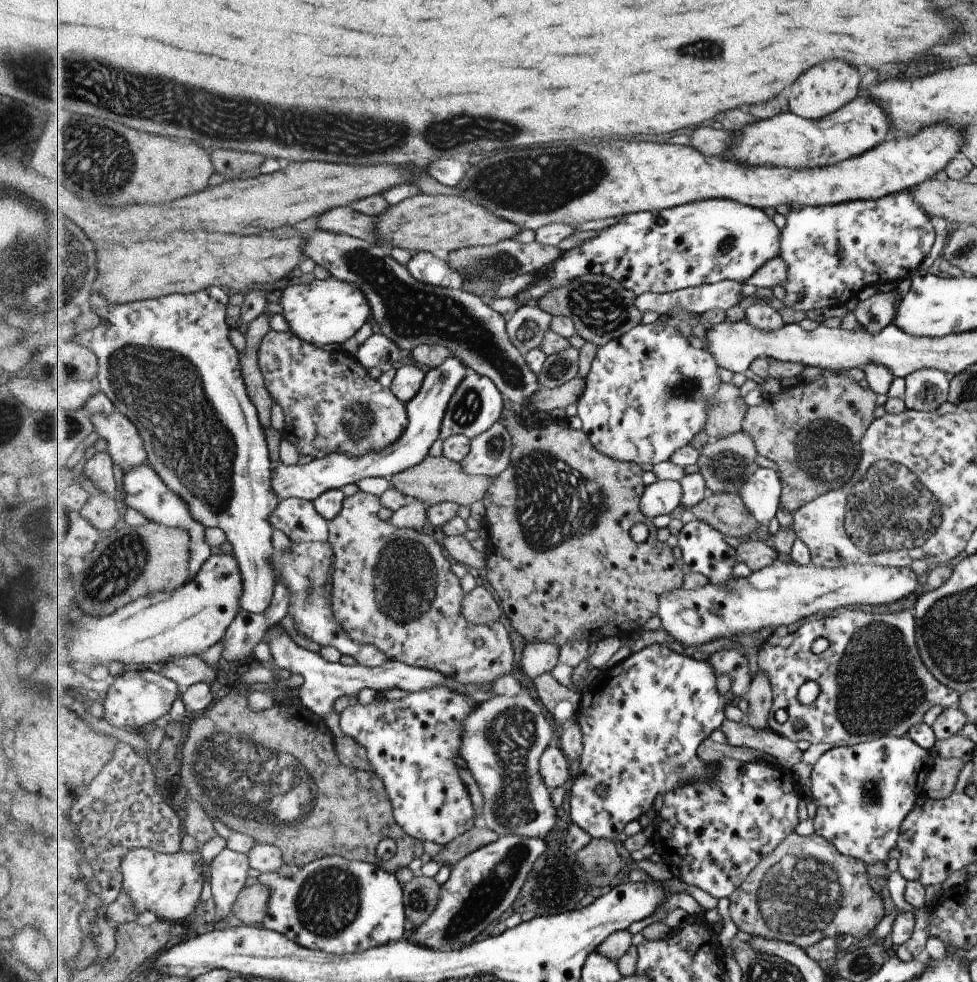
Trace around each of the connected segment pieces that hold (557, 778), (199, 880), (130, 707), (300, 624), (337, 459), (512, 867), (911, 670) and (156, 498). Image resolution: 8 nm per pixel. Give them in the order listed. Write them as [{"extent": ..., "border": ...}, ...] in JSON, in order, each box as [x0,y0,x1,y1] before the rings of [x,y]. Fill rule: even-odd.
[{"extent":[540,744,569,789],"border":[[[559,744],[551,745],[543,753],[540,763],[540,771],[546,785],[552,789],[565,786],[569,780],[569,760]]]},{"extent":[122,847,204,922],"border":[[[141,847],[129,851],[122,860],[124,891],[132,898],[136,911],[153,911],[158,918],[171,922],[192,918],[198,910],[203,890],[204,863],[199,850],[165,854]]]},{"extent":[101,664,180,733],"border":[[[152,664],[144,670],[127,671],[110,682],[107,695],[101,700],[105,710],[103,718],[114,727],[142,733],[143,726],[170,714],[179,693],[180,686]]]},{"extent":[274,541,389,667],"border":[[[319,541],[306,543],[291,542],[291,551],[277,551],[274,555],[276,580],[283,581],[291,593],[289,614],[292,616],[299,633],[318,643],[321,648],[335,647],[343,654],[352,656],[357,662],[368,667],[380,667],[389,661],[388,656],[375,645],[362,645],[355,642],[336,619],[332,609],[332,594],[325,592],[325,582],[331,568],[331,556],[334,558],[334,549],[330,543]]]},{"extent":[272,356,468,502],"border":[[[453,356],[449,357],[441,366],[430,369],[421,390],[411,402],[408,402],[410,424],[406,428],[406,432],[397,443],[387,447],[381,453],[367,453],[359,458],[333,453],[322,459],[313,459],[310,463],[303,465],[276,463],[272,487],[280,502],[291,497],[314,501],[327,491],[342,489],[361,479],[367,477],[391,478],[394,474],[422,463],[430,455],[433,444],[440,439],[442,422],[446,418],[447,408],[450,407],[451,399],[454,398],[455,392],[466,380],[468,374],[468,366],[460,358]]]},{"extent":[412,835,547,951],"border":[[[507,835],[462,858],[452,867],[450,879],[442,886],[442,894],[433,914],[412,934],[412,942],[436,951],[458,951],[475,943],[477,936],[490,929],[518,899],[523,885],[533,870],[533,865],[547,850],[541,837]]]},{"extent":[758,608,958,747],"border":[[[857,608],[838,609],[836,616],[811,620],[796,632],[785,636],[771,635],[758,654],[759,669],[763,669],[774,686],[774,703],[768,718],[768,727],[775,733],[793,742],[807,740],[811,745],[830,744],[832,747],[848,747],[879,737],[900,737],[914,724],[921,723],[923,714],[931,706],[947,707],[958,703],[958,692],[937,682],[925,668],[917,654],[913,634],[915,622],[909,610],[895,612],[862,612]],[[822,636],[829,647],[820,654],[813,654],[815,638]],[[815,681],[819,694],[815,702],[803,704],[798,697],[801,686]],[[779,708],[785,709],[788,718],[784,723],[777,722],[775,714]],[[805,723],[805,730],[797,726]]]},{"extent":[118,460,213,580],"border":[[[149,460],[141,463],[139,466],[130,468],[123,474],[122,489],[124,490],[124,497],[122,495],[118,497],[121,503],[128,504],[135,510],[142,512],[151,521],[168,527],[179,527],[185,529],[190,534],[192,540],[190,558],[191,580],[209,560],[209,557],[213,555],[213,550],[209,549],[206,539],[207,528],[194,517],[190,504],[178,492],[170,488]]]}]

